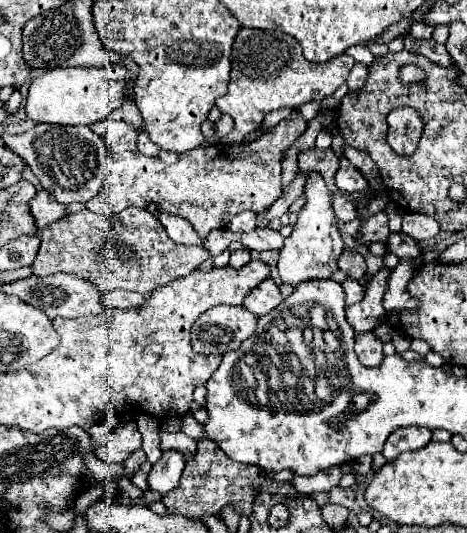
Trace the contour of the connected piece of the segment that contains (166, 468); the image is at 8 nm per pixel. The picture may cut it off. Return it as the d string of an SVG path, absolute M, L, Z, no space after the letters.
M164 451L158 463L152 465L152 471L148 475L150 489L160 491L160 493L168 493L176 489L184 467L186 467L184 455L180 455L178 451Z

